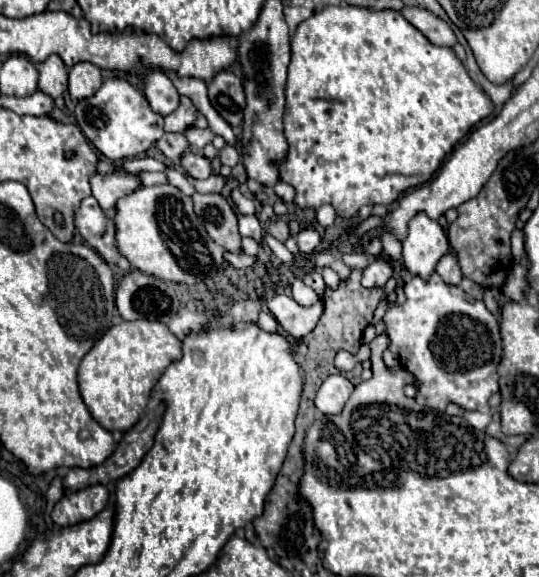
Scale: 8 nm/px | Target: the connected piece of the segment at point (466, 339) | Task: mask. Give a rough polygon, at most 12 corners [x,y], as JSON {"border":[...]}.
{"border":[[434,272],[384,316],[416,402],[488,414],[500,322]]}

